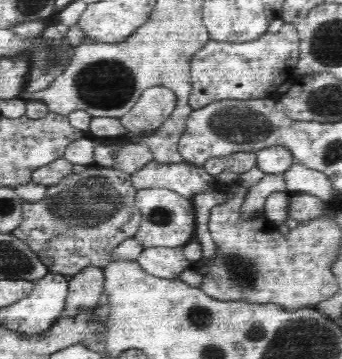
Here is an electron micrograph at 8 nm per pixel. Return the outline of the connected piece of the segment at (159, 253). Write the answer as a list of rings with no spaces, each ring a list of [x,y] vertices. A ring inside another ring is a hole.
[[[173,247],[143,248],[136,260],[146,273],[172,280],[178,280],[178,275],[193,265],[183,259],[181,249]]]

